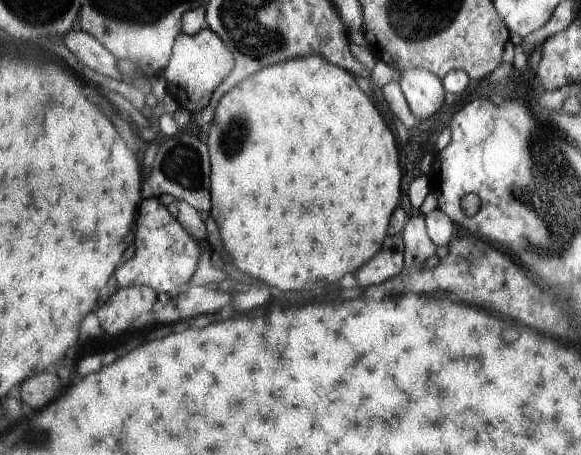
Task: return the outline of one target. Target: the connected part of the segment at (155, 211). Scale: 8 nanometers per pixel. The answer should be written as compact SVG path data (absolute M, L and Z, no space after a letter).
M160 198L144 200L140 208L140 220L136 224L136 254L128 260L120 272L116 272L118 286L152 286L158 292L172 294L176 288L188 284L188 280L196 274L200 258L204 254L202 240L196 240L180 222L174 218L168 208L160 202Z

